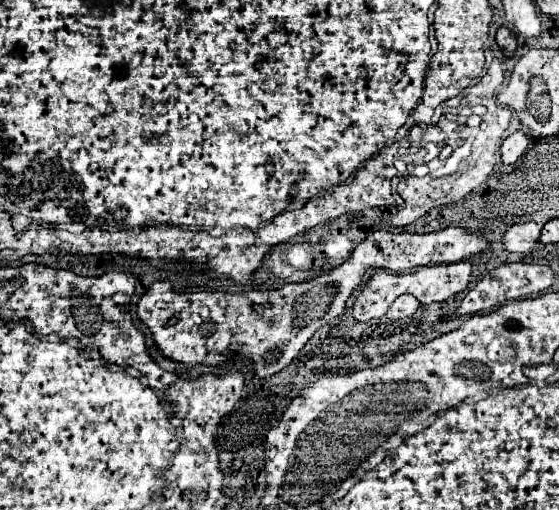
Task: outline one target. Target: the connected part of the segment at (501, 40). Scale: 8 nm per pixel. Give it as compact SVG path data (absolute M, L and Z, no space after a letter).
M499 28L497 30L497 46L501 48L501 52L507 56L507 58L511 58L511 56L515 56L515 52L517 52L517 34L513 32L513 30L509 30L509 28Z

